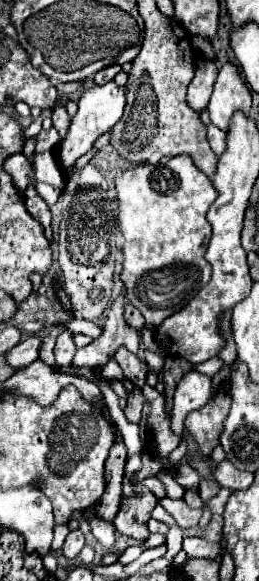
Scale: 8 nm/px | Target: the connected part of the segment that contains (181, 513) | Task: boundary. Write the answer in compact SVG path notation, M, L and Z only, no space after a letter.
M163 497L163 499L159 499L159 505L165 507L165 511L177 521L177 525L179 525L181 529L193 527L193 525L197 525L199 519L201 519L201 509L199 509L199 511L191 509L183 499L173 501L173 499Z

